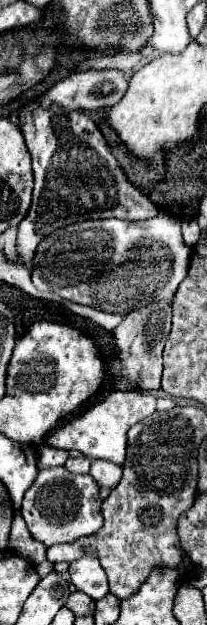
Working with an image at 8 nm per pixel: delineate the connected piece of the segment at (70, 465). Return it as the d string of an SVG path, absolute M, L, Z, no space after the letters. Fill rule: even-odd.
M69 457L65 463L65 469L71 473L89 473L89 459L87 457Z

